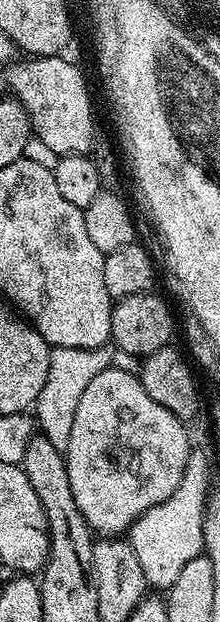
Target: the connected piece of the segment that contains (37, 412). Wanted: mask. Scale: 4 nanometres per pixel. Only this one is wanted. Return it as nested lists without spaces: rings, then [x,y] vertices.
[[[105,345],[96,349],[86,348],[53,348],[50,352],[48,378],[44,388],[34,404],[34,417],[41,434],[54,447],[65,450],[68,445],[68,436],[72,431],[73,416],[76,415],[76,406],[84,393],[88,383],[108,369],[112,364],[111,346]]]

